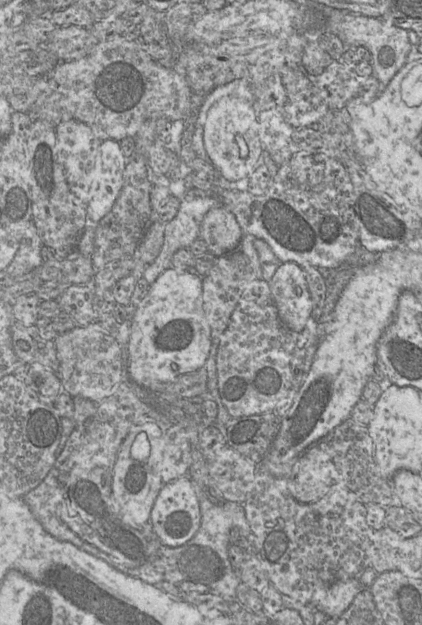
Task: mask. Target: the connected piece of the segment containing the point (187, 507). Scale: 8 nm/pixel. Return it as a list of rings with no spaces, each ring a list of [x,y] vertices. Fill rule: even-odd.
[[[181,476],[163,485],[153,504],[149,520],[160,542],[168,547],[182,546],[196,534],[201,524],[200,505],[195,486],[188,476]]]

